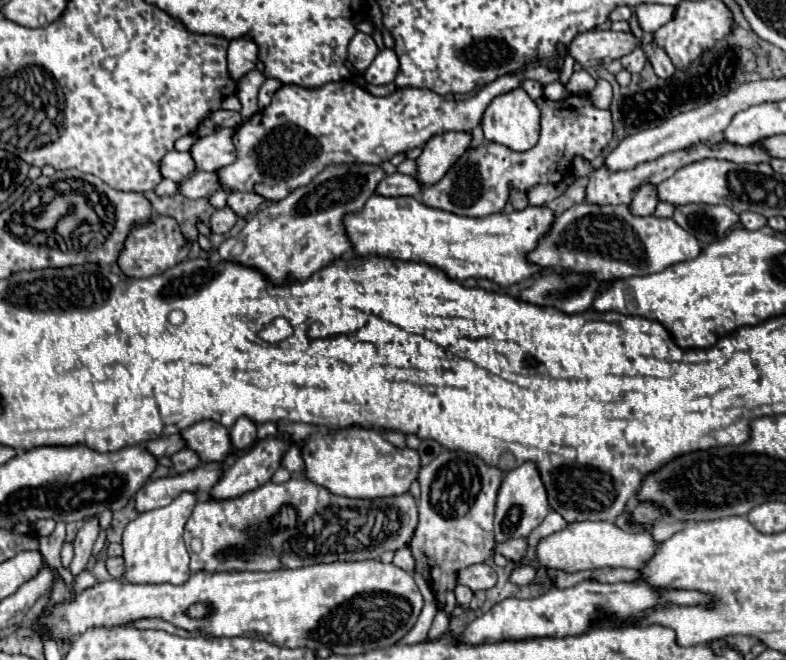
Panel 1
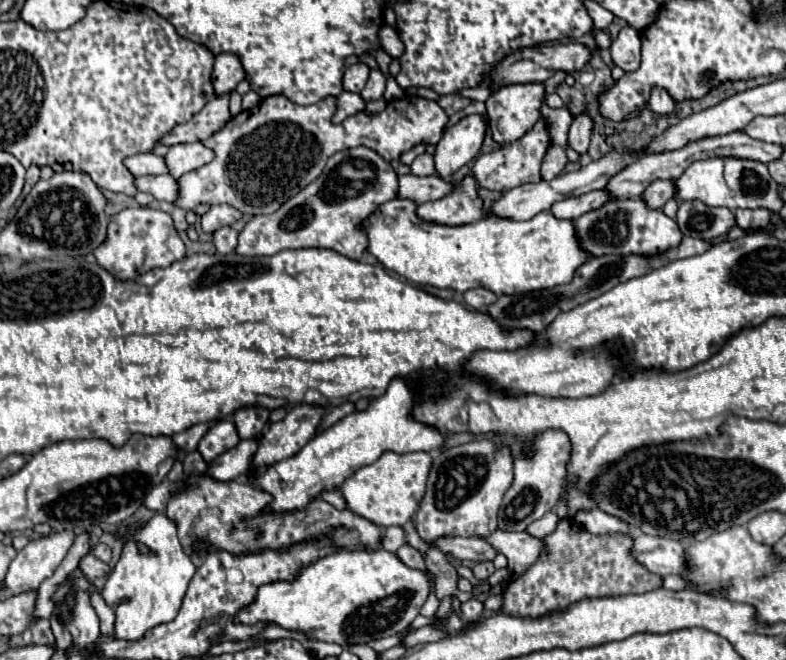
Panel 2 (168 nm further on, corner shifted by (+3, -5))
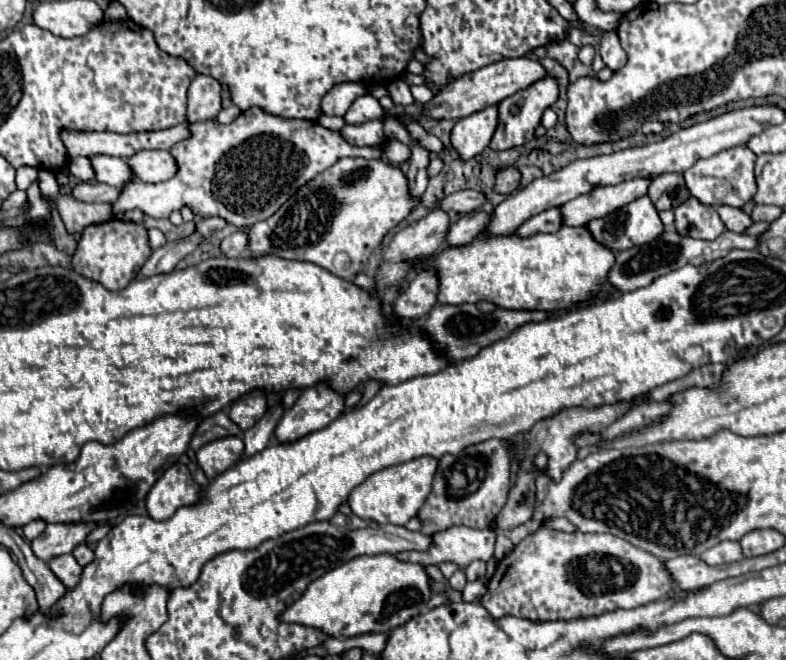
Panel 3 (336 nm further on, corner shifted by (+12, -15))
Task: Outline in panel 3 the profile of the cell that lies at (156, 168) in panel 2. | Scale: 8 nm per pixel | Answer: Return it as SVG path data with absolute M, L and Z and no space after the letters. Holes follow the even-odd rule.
M92 155L90 163L96 173L96 181L100 181L100 183L106 183L112 187L122 187L122 183L126 183L126 179L134 179L134 175L130 175L130 169L126 167L126 161L120 157Z

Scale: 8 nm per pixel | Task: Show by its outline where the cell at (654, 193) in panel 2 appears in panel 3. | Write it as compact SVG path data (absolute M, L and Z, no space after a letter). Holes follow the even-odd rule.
M662 173L652 179L648 187L648 197L658 211L676 209L690 197L690 191L684 183L682 173Z

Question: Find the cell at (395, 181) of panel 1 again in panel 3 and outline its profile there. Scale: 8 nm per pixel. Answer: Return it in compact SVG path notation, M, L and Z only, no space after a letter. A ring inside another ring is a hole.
M458 191L458 193L452 193L450 197L444 197L440 201L440 207L444 211L460 211L460 213L472 213L476 209L480 209L484 203L486 203L486 195L480 193L480 191Z

